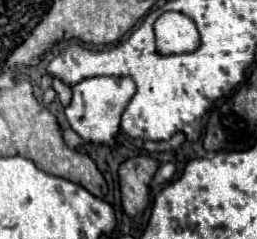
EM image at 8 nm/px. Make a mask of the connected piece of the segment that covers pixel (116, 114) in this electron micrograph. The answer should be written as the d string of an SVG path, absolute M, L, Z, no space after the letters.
M94 76L94 78L82 80L72 88L72 102L66 108L66 118L70 122L70 128L84 142L116 146L116 136L120 132L120 116L134 94L136 94L136 84L132 82L132 78Z

